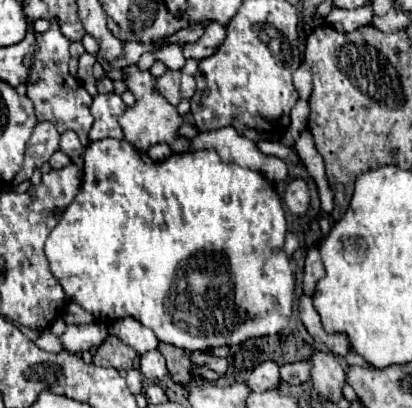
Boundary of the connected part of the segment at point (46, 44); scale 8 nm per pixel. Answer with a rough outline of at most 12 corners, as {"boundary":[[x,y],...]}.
{"boundary":[[58,20],[36,32],[26,96],[38,122],[72,130],[86,146],[92,96],[68,72]]}

